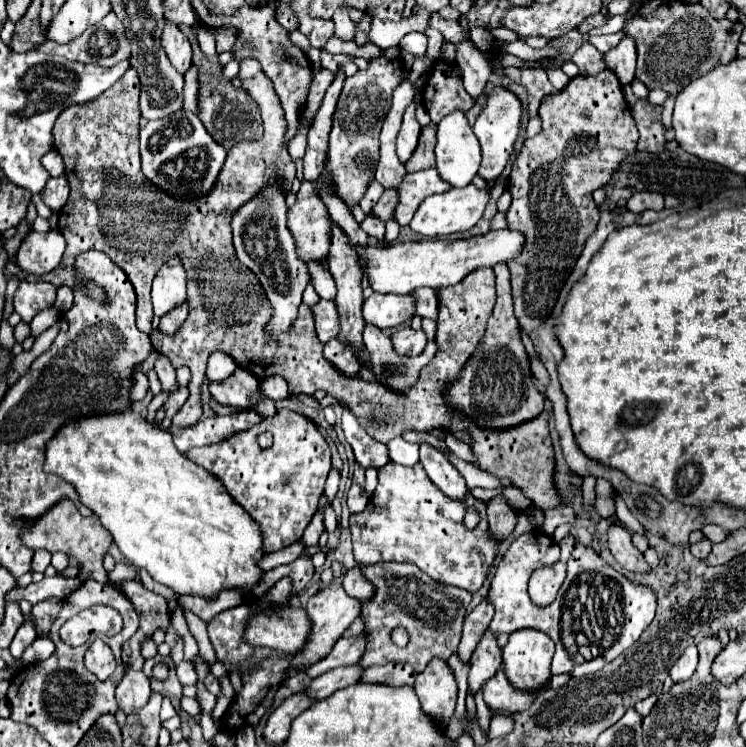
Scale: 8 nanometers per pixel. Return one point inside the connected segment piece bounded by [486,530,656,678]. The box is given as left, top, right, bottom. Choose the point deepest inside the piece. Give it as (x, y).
(599, 608)

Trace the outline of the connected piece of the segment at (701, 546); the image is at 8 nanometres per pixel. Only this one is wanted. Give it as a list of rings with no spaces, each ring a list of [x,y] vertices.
[[[702,540],[698,544],[692,544],[690,546],[690,552],[692,556],[696,556],[698,560],[704,560],[708,554],[710,554],[710,548],[712,548],[712,542],[710,540]]]

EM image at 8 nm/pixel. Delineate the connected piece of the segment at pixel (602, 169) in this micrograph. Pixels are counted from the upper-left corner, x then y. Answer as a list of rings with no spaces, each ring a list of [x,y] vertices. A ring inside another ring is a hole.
[[[604,70],[596,76],[576,76],[568,82],[568,86],[558,94],[548,94],[540,104],[540,120],[542,130],[524,142],[522,152],[512,164],[512,174],[508,182],[508,190],[512,194],[512,204],[506,212],[508,228],[524,234],[524,250],[508,260],[508,268],[512,274],[512,296],[514,296],[514,312],[524,328],[524,332],[532,332],[548,318],[552,306],[556,302],[558,290],[562,288],[568,272],[578,260],[586,238],[596,230],[600,208],[592,200],[592,192],[596,188],[606,186],[616,172],[616,166],[628,156],[636,152],[638,130],[636,122],[630,114],[630,108],[624,100],[618,78]]]

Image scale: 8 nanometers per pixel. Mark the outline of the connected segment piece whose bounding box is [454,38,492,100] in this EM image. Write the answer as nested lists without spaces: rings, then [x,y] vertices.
[[[470,38],[454,44],[454,48],[456,48],[456,64],[464,72],[464,88],[474,100],[478,100],[480,96],[484,96],[492,68]]]

